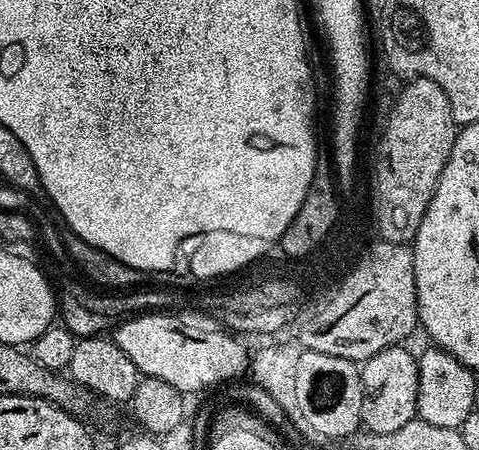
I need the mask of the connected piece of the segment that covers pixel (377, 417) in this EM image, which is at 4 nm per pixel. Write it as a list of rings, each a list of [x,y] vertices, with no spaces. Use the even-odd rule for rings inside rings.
[[[402,344],[391,345],[385,351],[377,351],[368,361],[362,362],[363,374],[363,420],[362,428],[368,434],[401,431],[405,423],[416,420],[415,400],[419,362],[416,354],[403,349]]]

